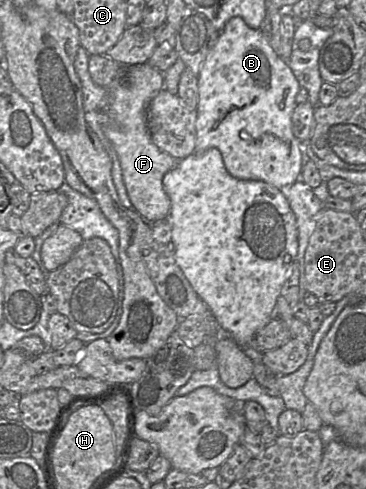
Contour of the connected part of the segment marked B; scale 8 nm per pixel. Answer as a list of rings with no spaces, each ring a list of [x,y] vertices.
[[[241,17],[228,20],[206,56],[197,80],[195,152],[218,149],[228,173],[240,180],[262,181],[281,189],[300,179],[305,156],[301,141],[293,134],[291,117],[301,87],[287,61],[275,53],[262,30],[250,28]]]

